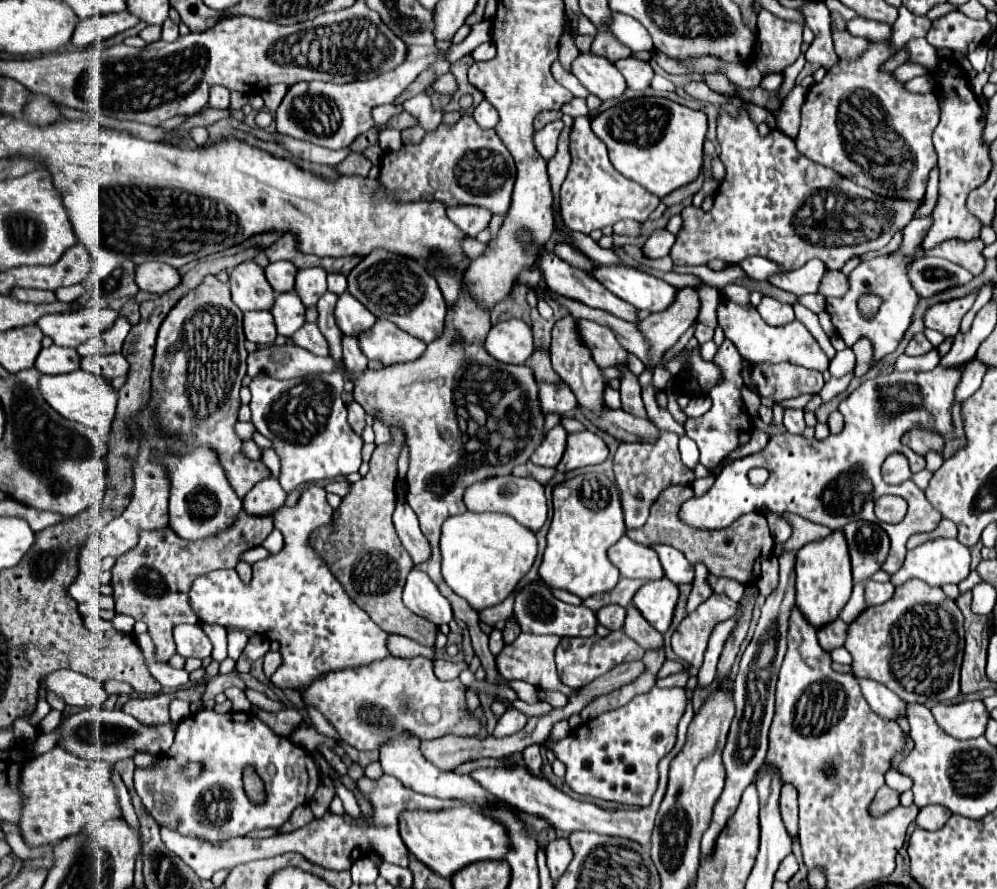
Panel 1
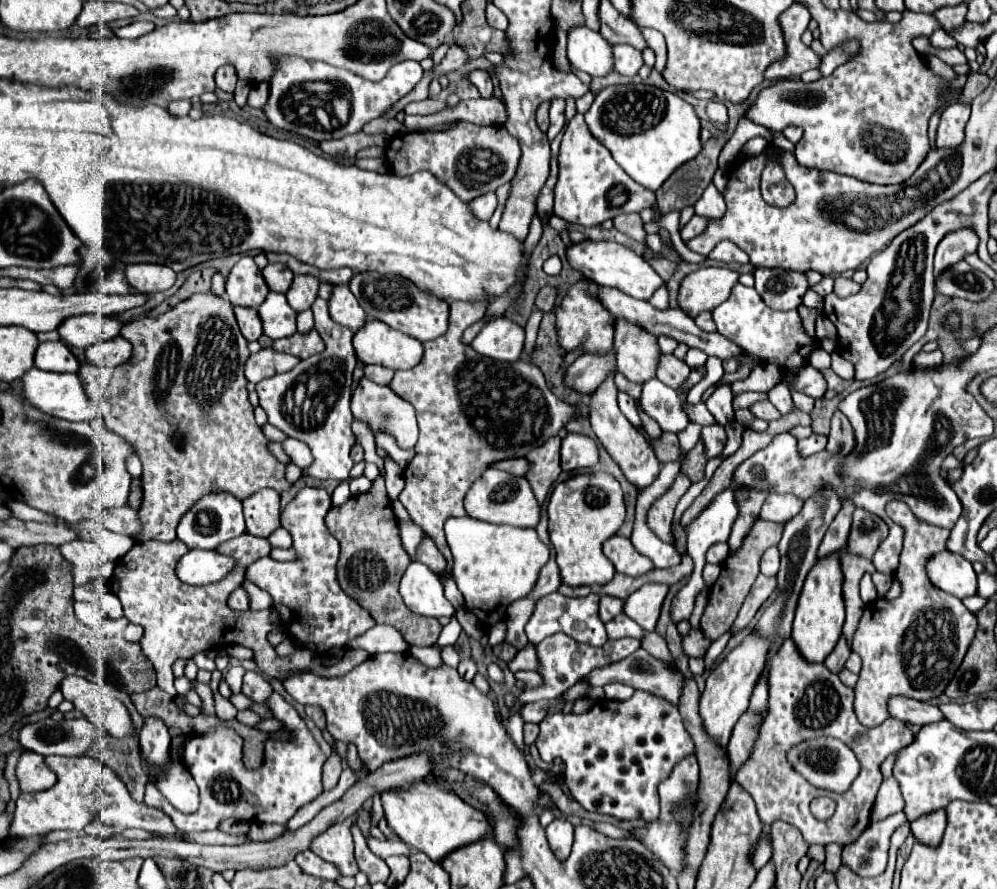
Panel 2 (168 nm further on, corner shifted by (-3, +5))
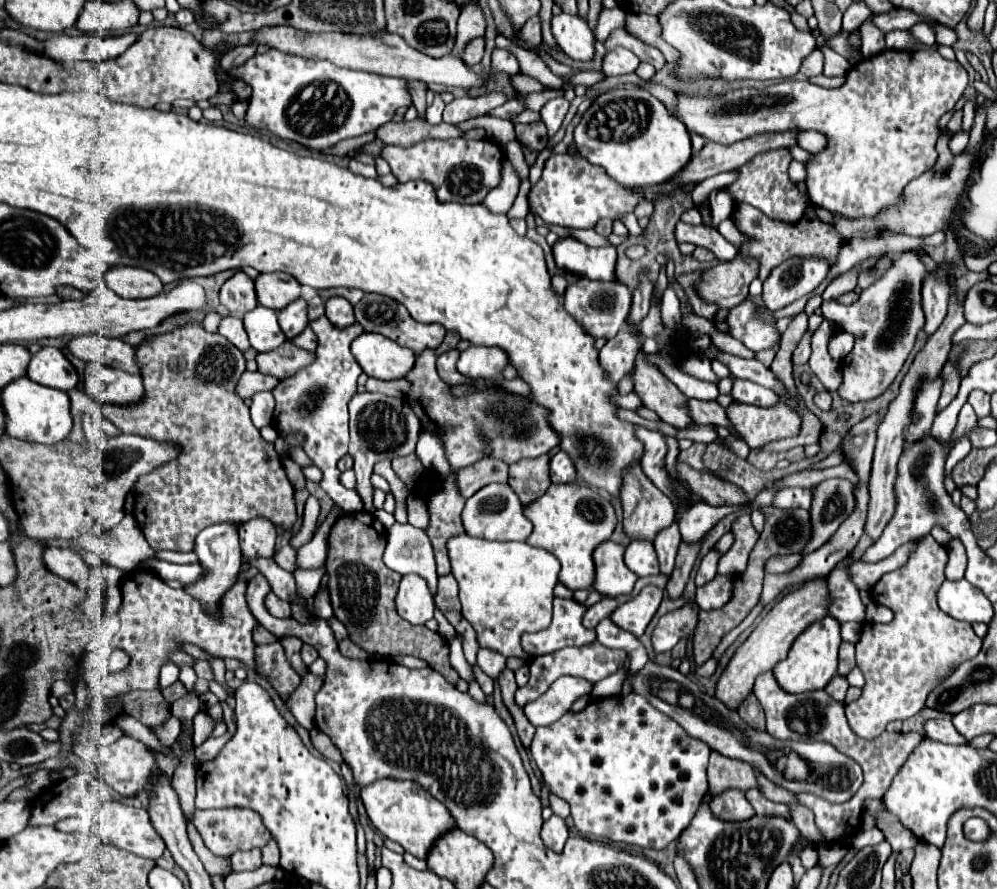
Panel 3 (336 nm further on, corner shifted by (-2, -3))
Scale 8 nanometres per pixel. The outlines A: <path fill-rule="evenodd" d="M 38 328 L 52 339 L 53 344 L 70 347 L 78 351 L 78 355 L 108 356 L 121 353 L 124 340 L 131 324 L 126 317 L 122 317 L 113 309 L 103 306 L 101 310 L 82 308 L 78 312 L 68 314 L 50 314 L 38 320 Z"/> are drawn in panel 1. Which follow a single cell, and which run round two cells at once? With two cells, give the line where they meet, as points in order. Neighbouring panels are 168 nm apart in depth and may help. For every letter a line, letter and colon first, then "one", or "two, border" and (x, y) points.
A: two, border (119, 317), (108, 330), (96, 337), (87, 339), (75, 348)

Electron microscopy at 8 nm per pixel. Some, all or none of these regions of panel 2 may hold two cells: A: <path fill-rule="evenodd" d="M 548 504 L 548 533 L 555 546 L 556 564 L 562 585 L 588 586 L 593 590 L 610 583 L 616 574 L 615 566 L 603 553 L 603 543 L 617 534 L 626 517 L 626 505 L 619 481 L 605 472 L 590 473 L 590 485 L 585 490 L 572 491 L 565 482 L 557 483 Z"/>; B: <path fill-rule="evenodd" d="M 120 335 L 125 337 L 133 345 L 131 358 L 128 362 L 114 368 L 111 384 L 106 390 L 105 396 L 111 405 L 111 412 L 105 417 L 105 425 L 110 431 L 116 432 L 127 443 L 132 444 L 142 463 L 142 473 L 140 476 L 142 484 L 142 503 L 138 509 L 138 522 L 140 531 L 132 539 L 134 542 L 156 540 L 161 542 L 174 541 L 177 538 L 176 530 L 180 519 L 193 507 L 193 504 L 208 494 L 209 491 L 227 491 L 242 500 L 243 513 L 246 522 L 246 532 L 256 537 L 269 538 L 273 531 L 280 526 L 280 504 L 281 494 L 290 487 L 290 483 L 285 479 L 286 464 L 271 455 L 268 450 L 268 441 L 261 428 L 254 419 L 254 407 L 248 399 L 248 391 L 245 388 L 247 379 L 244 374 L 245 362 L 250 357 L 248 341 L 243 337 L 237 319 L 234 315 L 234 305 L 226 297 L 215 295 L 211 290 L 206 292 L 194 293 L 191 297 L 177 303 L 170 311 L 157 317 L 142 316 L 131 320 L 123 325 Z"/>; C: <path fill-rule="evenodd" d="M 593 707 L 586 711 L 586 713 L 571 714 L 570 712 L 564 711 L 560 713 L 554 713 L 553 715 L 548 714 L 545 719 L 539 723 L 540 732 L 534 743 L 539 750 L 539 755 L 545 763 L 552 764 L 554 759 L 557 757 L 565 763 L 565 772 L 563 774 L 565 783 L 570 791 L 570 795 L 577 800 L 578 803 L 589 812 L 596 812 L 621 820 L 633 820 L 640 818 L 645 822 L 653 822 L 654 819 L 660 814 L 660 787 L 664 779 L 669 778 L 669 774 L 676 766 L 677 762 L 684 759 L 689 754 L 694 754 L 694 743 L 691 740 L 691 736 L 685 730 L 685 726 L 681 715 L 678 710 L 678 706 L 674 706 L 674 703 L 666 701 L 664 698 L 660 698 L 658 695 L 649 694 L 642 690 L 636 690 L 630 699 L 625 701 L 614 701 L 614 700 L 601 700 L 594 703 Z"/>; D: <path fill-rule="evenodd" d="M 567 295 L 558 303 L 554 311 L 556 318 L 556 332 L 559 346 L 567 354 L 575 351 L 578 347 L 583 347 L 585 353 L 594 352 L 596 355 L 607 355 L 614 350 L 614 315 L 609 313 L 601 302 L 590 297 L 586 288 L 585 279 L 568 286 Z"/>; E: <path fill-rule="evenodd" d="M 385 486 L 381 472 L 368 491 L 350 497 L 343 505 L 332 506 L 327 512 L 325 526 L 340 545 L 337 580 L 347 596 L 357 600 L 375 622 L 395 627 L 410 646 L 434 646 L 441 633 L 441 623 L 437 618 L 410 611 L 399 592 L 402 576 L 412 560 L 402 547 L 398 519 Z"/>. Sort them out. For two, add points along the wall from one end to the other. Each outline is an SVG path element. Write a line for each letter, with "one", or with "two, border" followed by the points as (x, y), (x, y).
A: one
B: two, border (280, 494), (273, 488), (263, 487), (242, 500)
C: one
D: one
E: one

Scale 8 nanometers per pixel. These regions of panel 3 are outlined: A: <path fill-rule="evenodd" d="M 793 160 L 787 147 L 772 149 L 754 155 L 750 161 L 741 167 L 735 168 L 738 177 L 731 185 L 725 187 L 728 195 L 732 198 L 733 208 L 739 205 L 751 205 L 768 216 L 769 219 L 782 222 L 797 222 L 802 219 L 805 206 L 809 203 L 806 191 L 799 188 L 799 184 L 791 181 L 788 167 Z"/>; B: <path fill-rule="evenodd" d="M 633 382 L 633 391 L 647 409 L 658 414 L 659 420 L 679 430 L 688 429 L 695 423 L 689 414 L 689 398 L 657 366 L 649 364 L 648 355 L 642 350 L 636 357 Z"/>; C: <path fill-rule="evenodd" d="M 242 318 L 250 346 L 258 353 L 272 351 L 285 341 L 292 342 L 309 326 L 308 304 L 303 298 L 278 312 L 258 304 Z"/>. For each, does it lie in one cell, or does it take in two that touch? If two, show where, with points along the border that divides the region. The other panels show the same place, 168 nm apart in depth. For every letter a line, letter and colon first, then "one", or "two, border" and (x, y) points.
A: one
B: one
C: two, border (277, 312), (276, 320), (286, 340)

